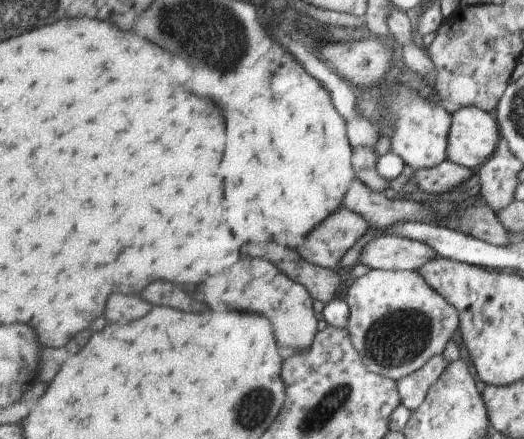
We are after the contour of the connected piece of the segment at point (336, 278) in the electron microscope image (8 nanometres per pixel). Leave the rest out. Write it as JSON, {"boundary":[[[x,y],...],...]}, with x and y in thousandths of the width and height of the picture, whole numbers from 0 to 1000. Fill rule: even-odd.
{"boundary":[[[511,554],[511,563],[473,558],[462,572],[477,576],[481,585],[515,590],[559,638],[580,647],[580,654],[594,665],[597,681],[611,683],[618,692],[630,690],[641,679],[641,667],[653,649],[653,636],[639,615],[590,597],[565,567]]]}

